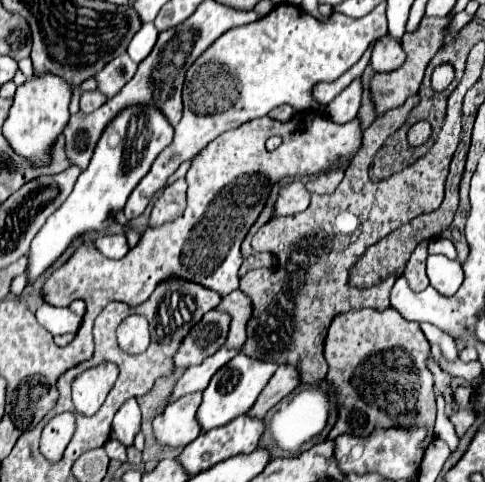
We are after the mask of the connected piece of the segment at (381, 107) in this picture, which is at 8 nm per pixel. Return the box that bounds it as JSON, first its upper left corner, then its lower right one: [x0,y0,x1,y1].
[370,16,452,116]

